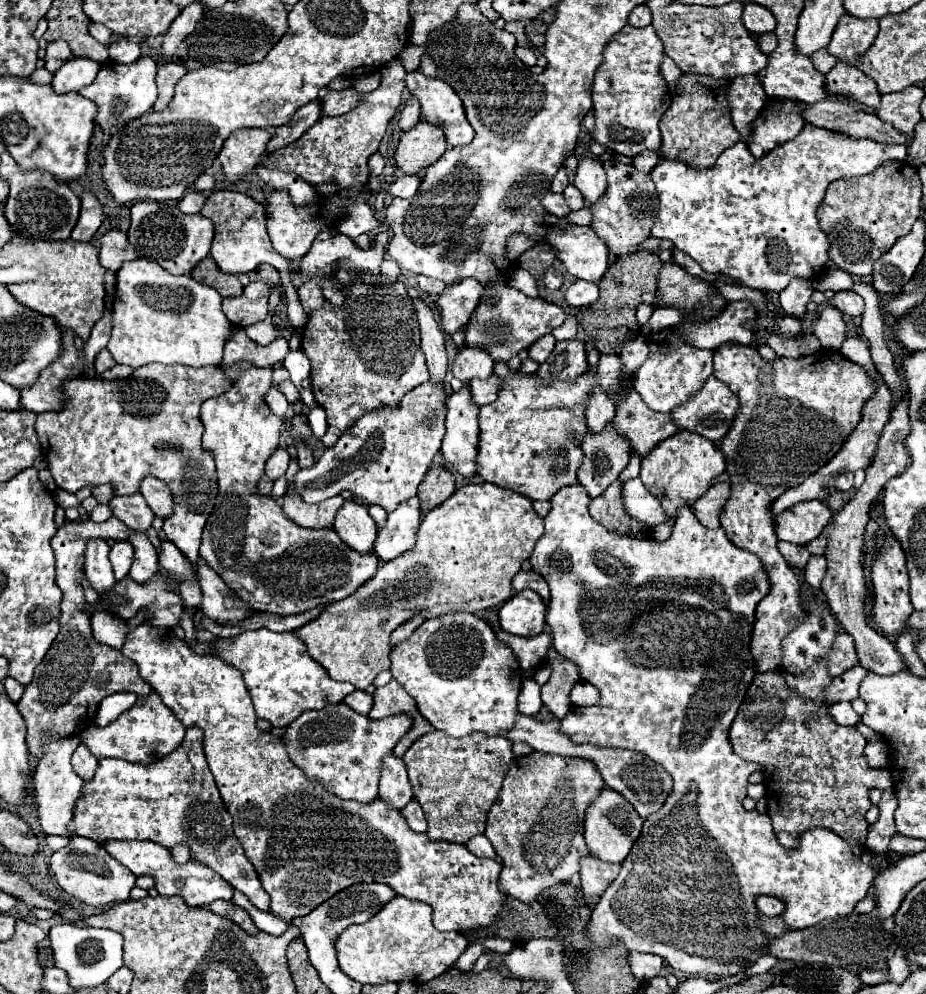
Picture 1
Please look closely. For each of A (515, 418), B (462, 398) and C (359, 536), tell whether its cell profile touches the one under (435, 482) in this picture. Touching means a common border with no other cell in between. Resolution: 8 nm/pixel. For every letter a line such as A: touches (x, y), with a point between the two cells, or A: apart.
A: apart
B: touches (451, 469)
C: apart

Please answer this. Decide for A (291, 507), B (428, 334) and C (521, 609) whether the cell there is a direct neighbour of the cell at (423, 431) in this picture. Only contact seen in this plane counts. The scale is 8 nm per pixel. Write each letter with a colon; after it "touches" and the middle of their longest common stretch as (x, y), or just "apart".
A: touches (312, 503)
B: touches (438, 384)
C: apart

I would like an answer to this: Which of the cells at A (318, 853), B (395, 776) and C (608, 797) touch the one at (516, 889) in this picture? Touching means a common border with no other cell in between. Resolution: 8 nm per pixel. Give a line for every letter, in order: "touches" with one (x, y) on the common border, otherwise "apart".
A: touches (498, 882)
B: apart
C: touches (584, 822)

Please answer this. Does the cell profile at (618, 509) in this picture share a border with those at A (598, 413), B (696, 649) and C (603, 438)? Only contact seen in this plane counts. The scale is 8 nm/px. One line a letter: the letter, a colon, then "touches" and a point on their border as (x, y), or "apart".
A: apart
B: touches (609, 529)
C: touches (604, 490)

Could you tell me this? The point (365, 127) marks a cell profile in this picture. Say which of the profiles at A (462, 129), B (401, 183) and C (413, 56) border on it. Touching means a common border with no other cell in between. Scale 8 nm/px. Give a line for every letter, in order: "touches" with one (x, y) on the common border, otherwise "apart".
A: touches (404, 80)
B: apart
C: touches (401, 63)

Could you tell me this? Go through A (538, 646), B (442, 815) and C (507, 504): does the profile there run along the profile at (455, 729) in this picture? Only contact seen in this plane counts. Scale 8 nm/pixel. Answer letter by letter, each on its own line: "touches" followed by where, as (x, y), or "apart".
A: touches (504, 643)
B: touches (468, 734)
C: touches (452, 613)

